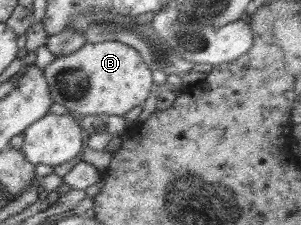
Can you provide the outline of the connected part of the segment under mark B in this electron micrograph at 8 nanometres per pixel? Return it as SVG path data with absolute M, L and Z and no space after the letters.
M114 40L87 43L67 56L54 59L45 70L54 103L82 116L102 117L105 114L123 117L132 108L143 106L156 86L152 70L140 52Z

